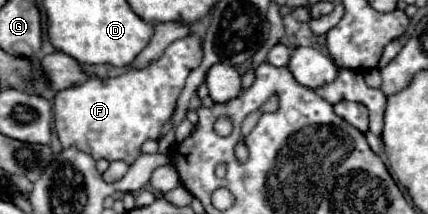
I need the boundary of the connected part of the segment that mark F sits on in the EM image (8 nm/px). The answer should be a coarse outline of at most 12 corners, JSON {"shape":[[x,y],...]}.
{"shape":[[201,38],[57,92],[63,148],[133,164],[161,136]]}

